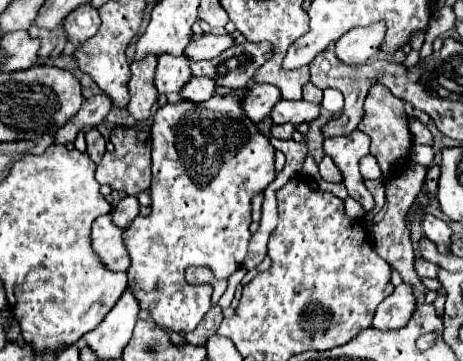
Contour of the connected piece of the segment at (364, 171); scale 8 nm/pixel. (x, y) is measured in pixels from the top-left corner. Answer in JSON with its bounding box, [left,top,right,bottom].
[359,154,381,178]

